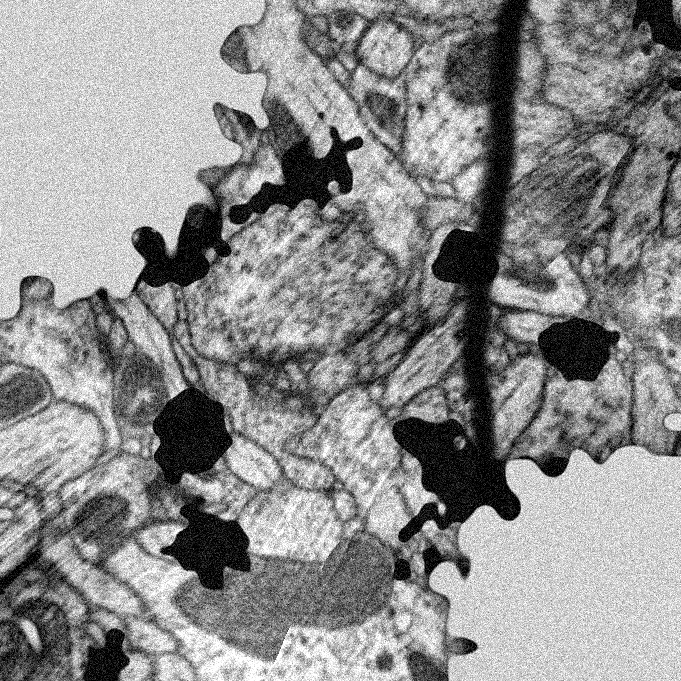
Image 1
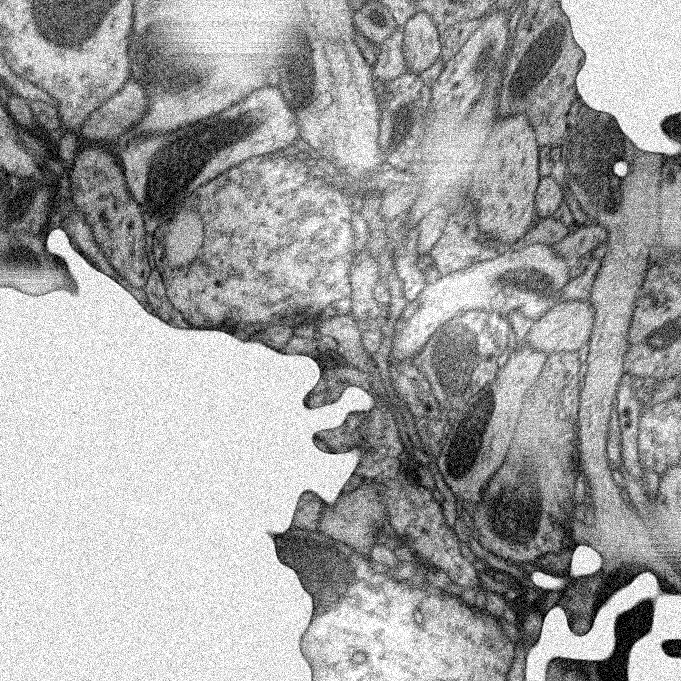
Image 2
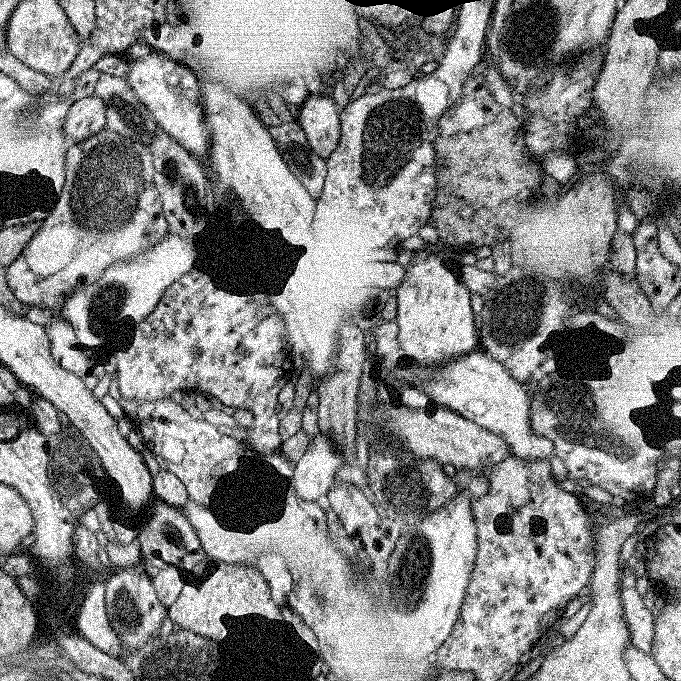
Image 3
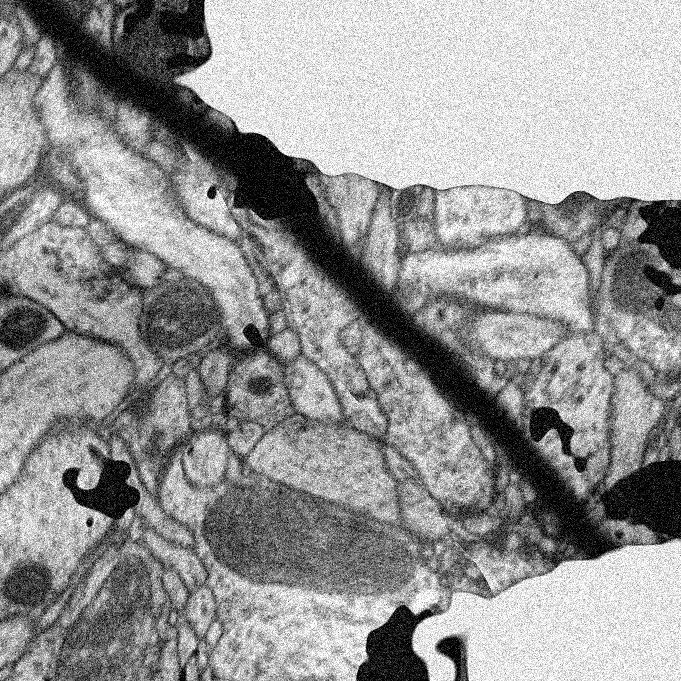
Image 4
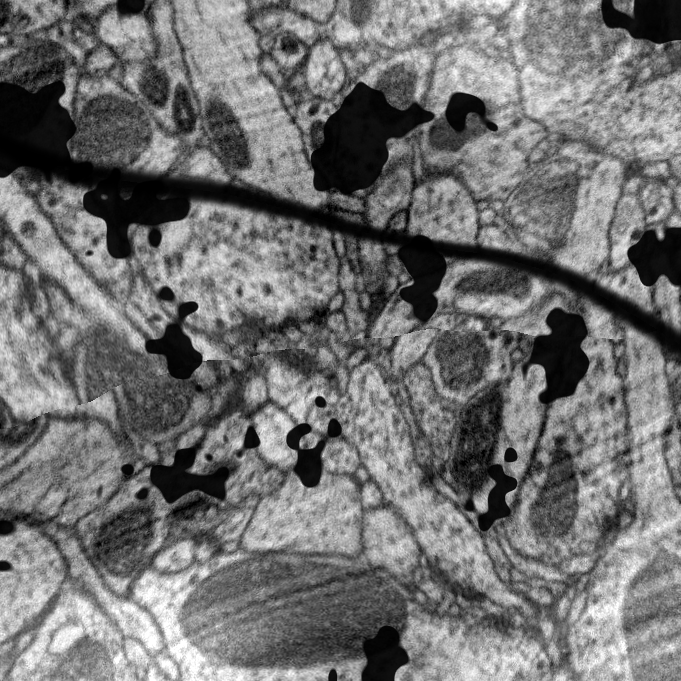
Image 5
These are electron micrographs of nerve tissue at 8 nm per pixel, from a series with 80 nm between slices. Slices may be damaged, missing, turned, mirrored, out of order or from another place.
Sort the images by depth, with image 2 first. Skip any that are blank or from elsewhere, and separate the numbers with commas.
2, 5, 1, 4, 3

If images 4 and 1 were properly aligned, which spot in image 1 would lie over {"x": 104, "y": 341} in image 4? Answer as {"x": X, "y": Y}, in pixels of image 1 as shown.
{"x": 81, "y": 416}

